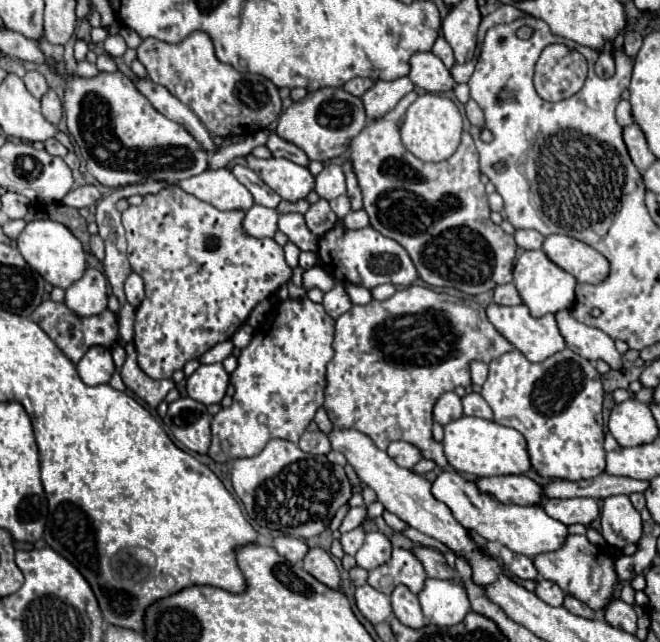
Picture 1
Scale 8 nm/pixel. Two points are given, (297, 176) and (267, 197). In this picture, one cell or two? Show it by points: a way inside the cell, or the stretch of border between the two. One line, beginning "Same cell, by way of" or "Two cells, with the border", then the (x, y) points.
Two cells, with the border (245, 164), (270, 189), (276, 191), (283, 200)

